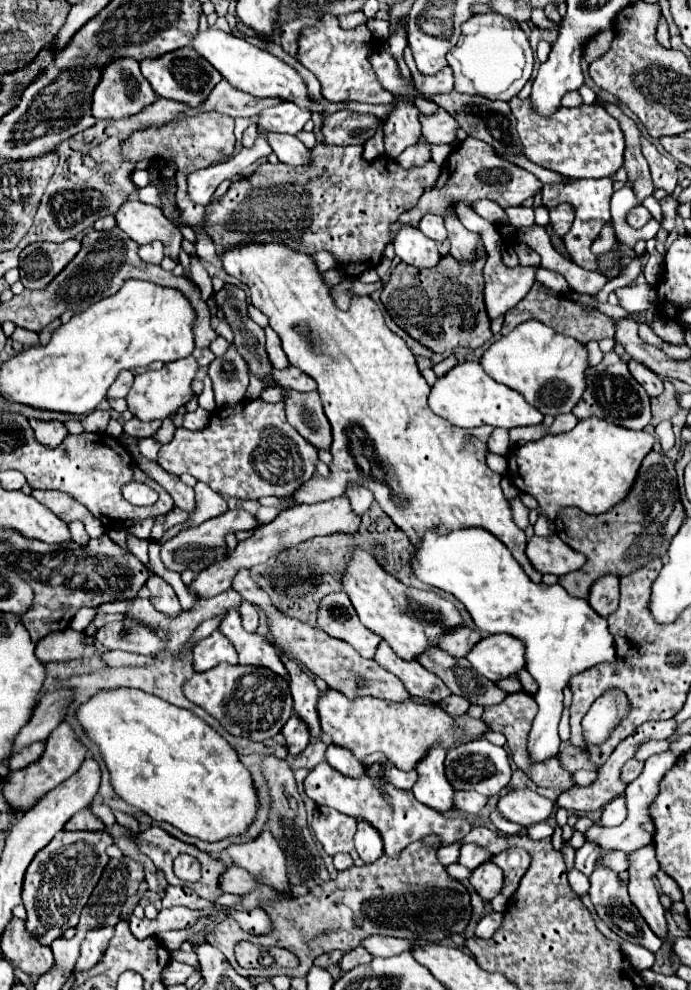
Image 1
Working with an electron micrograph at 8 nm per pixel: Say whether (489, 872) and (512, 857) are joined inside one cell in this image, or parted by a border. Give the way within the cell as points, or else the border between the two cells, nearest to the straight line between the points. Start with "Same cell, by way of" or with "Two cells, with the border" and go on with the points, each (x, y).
Two cells, with the border (491, 860), (494, 863), (496, 863), (498, 867), (500, 867), (501, 872), (503, 872), (504, 874), (503, 889), (500, 891), (500, 894)

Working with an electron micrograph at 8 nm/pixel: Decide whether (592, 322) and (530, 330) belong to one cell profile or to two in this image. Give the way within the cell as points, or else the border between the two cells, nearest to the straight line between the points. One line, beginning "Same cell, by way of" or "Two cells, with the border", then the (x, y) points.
Two cells, with the border (546, 325), (549, 325), (562, 335), (573, 337), (576, 341), (586, 346)

